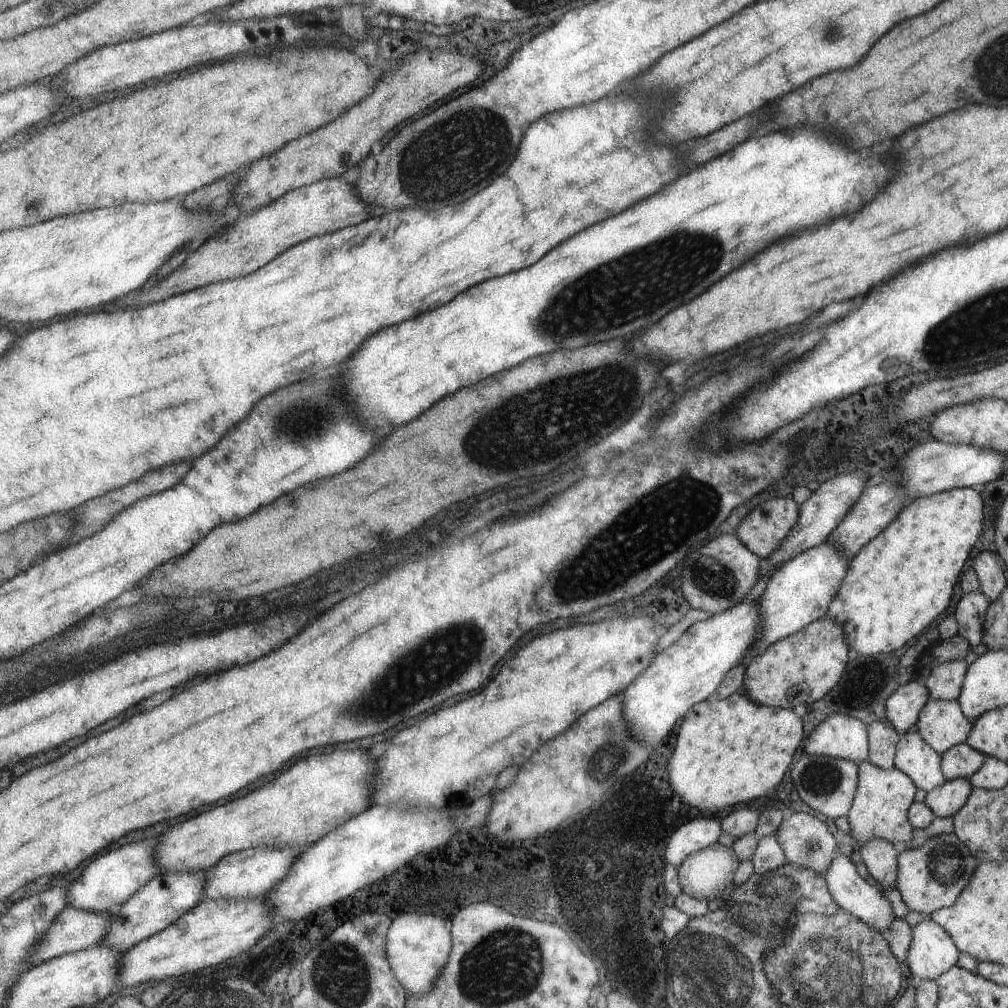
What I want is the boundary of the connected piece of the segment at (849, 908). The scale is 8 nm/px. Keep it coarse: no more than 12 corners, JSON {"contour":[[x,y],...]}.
{"contour":[[835,855],[823,877],[841,910],[887,934],[896,920],[881,891]]}

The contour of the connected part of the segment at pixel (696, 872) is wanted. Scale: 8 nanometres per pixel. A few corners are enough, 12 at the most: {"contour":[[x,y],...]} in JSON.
{"contour":[[720,843],[679,867],[682,889],[702,901],[726,896],[740,863]]}

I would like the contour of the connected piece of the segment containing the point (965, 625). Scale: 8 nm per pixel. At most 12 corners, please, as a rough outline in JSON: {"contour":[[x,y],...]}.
{"contour":[[963,594],[954,617],[957,635],[970,646],[981,642],[987,597]]}

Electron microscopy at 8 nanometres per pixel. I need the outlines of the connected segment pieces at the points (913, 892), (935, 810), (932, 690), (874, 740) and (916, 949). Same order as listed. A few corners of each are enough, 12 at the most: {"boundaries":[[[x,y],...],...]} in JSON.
{"boundaries":[[[953,834],[900,848],[908,910],[951,906],[977,860]],[[968,779],[930,790],[924,803],[935,817],[952,817],[971,796]],[[963,659],[932,668],[922,682],[930,698],[956,699],[968,665]],[[885,720],[868,724],[868,757],[882,769],[895,765],[899,734]],[[931,920],[912,928],[907,968],[933,981],[957,962],[952,937]]]}

